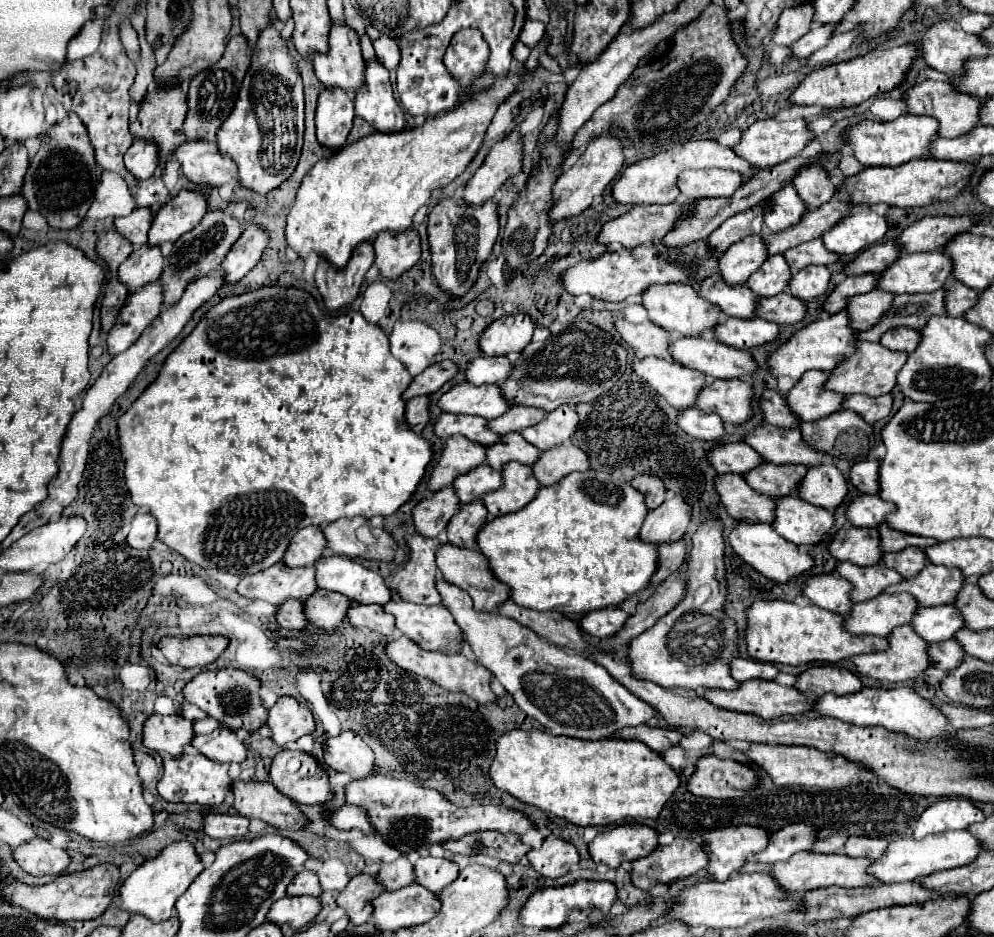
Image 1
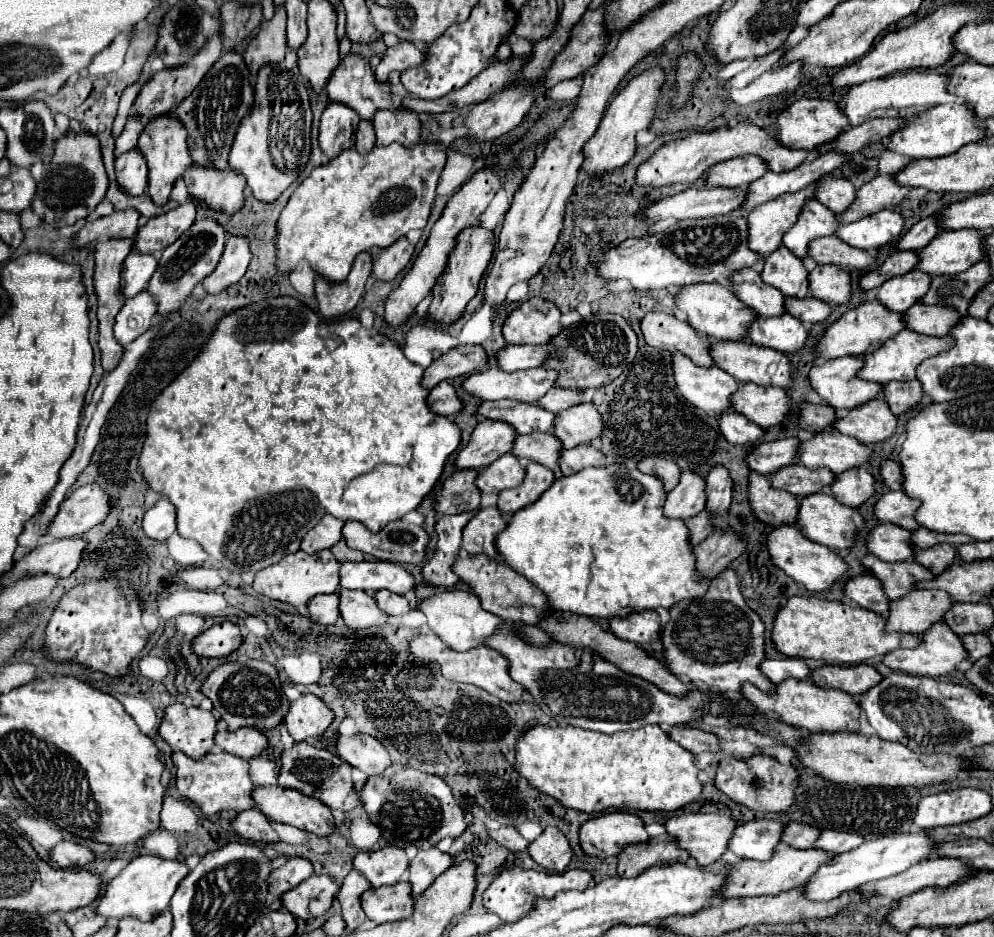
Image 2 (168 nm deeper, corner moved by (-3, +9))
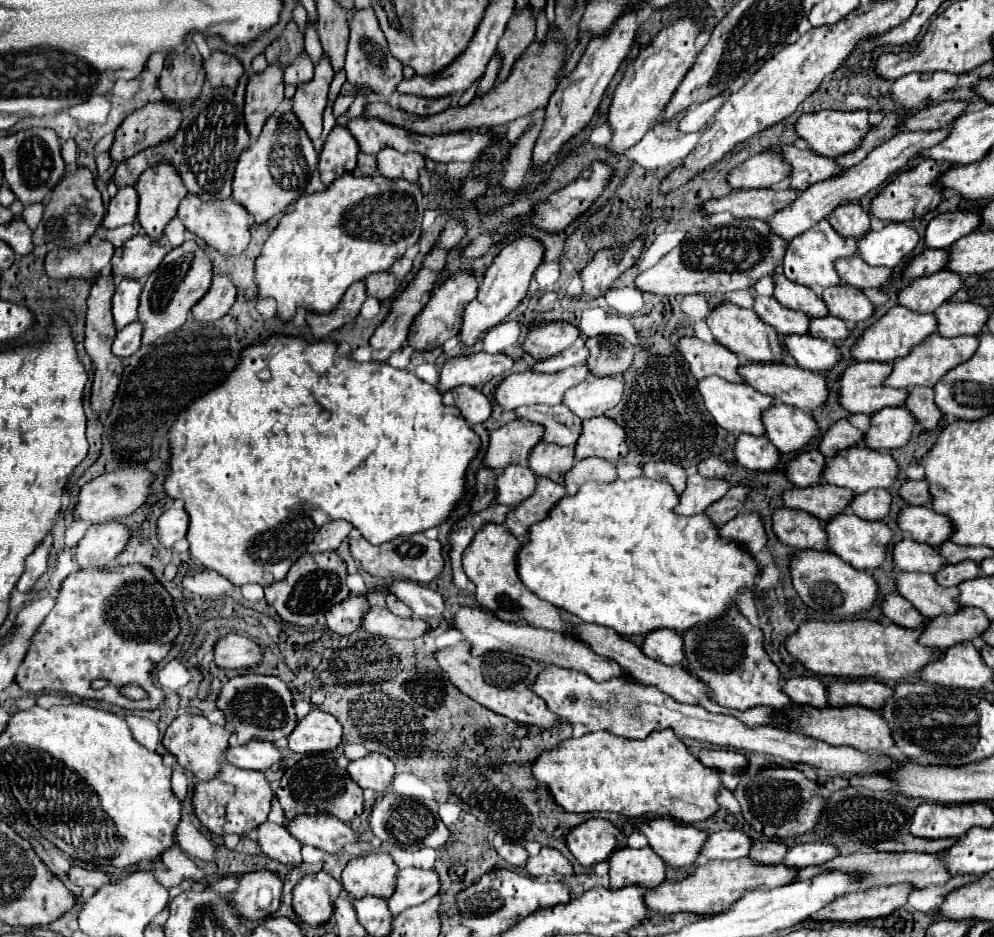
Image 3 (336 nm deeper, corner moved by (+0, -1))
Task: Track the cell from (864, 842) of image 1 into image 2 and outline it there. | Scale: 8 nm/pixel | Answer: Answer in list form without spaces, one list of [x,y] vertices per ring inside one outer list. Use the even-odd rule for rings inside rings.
[[[822,830],[816,844],[812,848],[820,848],[824,852],[832,852],[832,854],[842,854],[848,852],[856,846],[860,846],[864,840],[862,836],[854,834],[854,832],[838,832],[838,830]]]

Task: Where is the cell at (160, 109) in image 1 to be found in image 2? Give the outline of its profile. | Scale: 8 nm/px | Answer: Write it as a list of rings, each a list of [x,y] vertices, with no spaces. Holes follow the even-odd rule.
[[[160,116],[146,124],[146,130],[138,140],[138,150],[148,166],[148,196],[156,206],[164,206],[170,198],[174,182],[182,178],[182,174],[192,166],[188,144],[186,144],[186,128],[176,118]]]

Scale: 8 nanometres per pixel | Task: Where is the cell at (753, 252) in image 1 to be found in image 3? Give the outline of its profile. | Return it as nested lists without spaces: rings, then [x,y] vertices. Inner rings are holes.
[[[949,126],[933,130],[933,132],[925,132],[925,134],[897,134],[897,136],[893,136],[889,142],[877,146],[871,154],[867,154],[867,158],[863,162],[859,162],[857,166],[853,166],[853,168],[845,170],[843,174],[837,174],[837,176],[833,176],[829,180],[823,180],[823,182],[817,182],[817,184],[809,186],[809,190],[801,192],[791,206],[787,206],[787,208],[779,210],[777,214],[773,214],[773,218],[767,222],[771,234],[783,238],[785,242],[791,242],[795,236],[803,234],[805,230],[815,226],[819,220],[823,220],[839,204],[855,202],[861,196],[865,196],[867,192],[871,192],[873,188],[877,188],[879,184],[883,184],[891,174],[901,170],[921,150],[941,142],[941,138],[947,136],[947,130],[949,130]]]

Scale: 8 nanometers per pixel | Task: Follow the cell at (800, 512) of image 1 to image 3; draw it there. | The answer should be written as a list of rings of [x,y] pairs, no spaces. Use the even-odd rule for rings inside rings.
[[[851,512],[835,514],[833,518],[829,518],[825,524],[825,534],[827,534],[827,550],[831,550],[835,556],[845,560],[853,568],[861,568],[861,570],[865,570],[865,568],[873,570],[873,568],[881,566],[889,540],[893,536],[893,532],[887,528],[887,524],[869,522]]]

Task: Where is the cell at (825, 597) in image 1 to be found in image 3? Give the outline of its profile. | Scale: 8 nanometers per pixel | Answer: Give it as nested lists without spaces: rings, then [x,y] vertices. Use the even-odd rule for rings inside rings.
[[[895,592],[883,596],[879,608],[885,618],[903,628],[921,628],[921,622],[925,622],[925,616],[917,614],[917,610],[913,610],[913,606],[909,606],[909,602]]]

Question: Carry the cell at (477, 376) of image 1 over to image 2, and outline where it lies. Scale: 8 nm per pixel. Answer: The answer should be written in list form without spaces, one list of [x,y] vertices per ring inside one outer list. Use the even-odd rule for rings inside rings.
[[[506,346],[498,352],[498,366],[506,372],[538,368],[548,360],[546,346]]]

